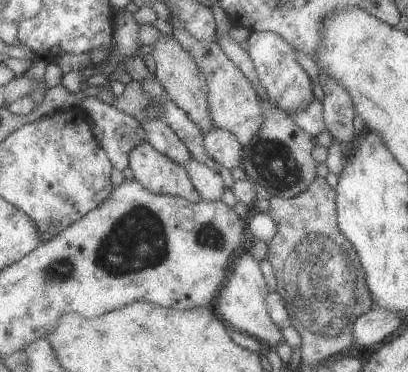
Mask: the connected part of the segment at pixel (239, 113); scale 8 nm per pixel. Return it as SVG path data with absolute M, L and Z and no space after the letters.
M181 27L176 34L181 46L194 58L201 72L206 76L212 121L218 128L233 133L243 146L250 143L260 131L264 119L263 105L253 85L216 42L197 40Z

